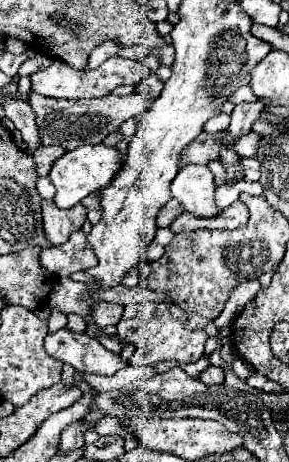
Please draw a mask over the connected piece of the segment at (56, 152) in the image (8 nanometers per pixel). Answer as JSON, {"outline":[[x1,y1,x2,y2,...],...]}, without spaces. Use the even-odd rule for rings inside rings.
{"outline":[[41,146,41,150,37,150,37,154,33,154,33,160,37,162,37,174,49,176,53,162,57,158,61,158,63,154,65,154,63,146]]}

